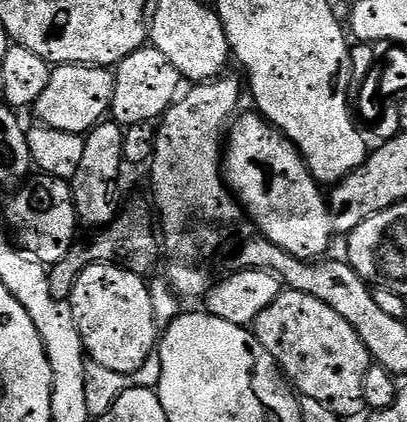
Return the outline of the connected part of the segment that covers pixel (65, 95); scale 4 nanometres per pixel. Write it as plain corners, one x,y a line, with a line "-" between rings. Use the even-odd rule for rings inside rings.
59,64
53,68
47,90
39,94
35,113
44,127
85,136
110,115
114,98
115,78
109,68
98,68
91,64

